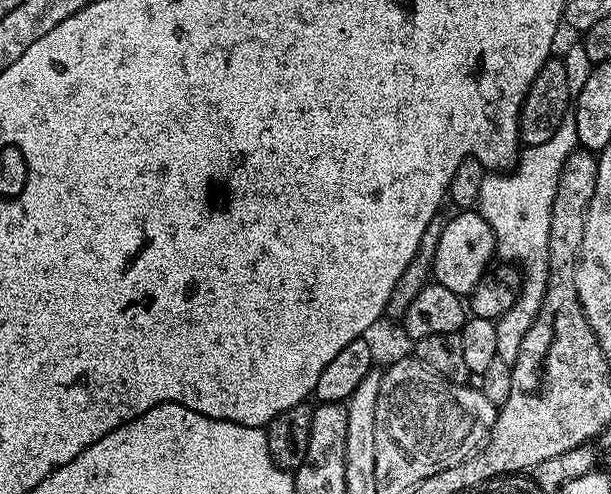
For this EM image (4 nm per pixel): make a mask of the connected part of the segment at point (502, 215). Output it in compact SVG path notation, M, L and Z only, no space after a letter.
M569 115L562 119L558 131L554 131L554 135L546 139L546 143L527 146L507 171L488 171L482 179L478 212L493 229L496 237L495 252L508 261L524 261L524 269L528 272L524 277L524 290L519 290L516 304L496 322L496 356L503 361L511 363L518 359L522 341L530 331L544 301L544 289L548 285L550 215L554 199L558 195L560 176L564 174L564 164L568 161L568 156L577 152L577 149L576 119Z

